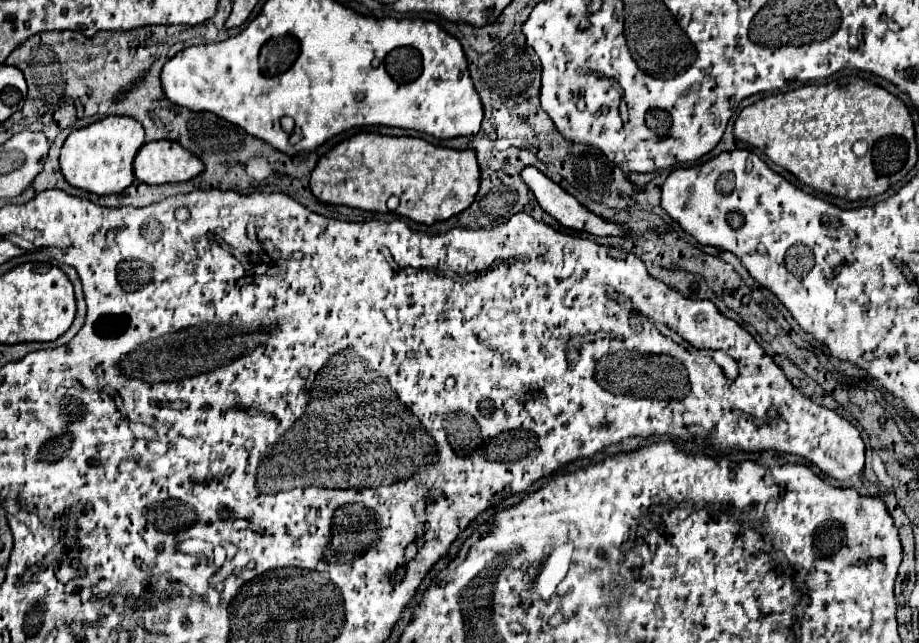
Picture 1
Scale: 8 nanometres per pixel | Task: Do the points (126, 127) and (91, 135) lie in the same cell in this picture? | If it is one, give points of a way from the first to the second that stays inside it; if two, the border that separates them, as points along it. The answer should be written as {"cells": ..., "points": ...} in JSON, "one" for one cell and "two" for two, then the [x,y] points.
{"cells":"one","points":[[111,134]]}

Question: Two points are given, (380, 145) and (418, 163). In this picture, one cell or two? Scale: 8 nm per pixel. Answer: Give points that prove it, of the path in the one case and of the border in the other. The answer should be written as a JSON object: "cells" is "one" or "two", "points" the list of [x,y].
{"cells":"one","points":[[399,160]]}

